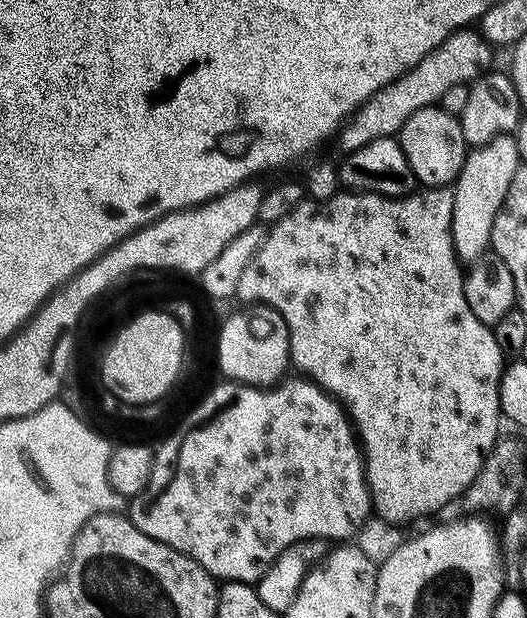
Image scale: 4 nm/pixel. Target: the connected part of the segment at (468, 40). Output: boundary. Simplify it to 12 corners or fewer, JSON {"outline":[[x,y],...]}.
{"outline":[[476,29],[457,30],[372,94],[342,151],[400,135],[424,106],[490,69]]}

